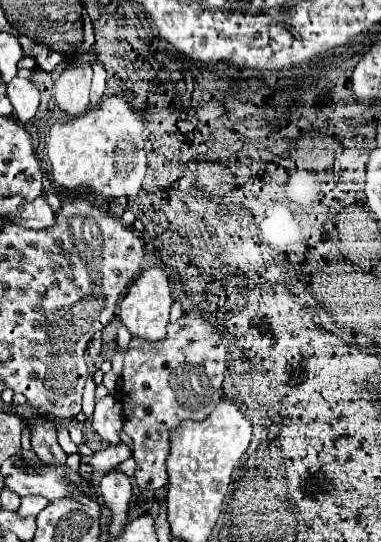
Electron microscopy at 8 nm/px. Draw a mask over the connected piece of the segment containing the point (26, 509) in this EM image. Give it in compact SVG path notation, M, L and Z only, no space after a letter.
M24 496L22 498L22 504L18 508L18 514L22 518L26 516L36 516L40 510L44 510L48 506L48 500L42 498L42 496Z

